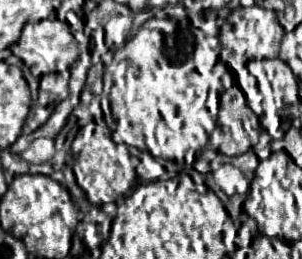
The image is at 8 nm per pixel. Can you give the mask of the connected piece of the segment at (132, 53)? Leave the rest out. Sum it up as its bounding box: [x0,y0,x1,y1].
[100,18,229,169]

